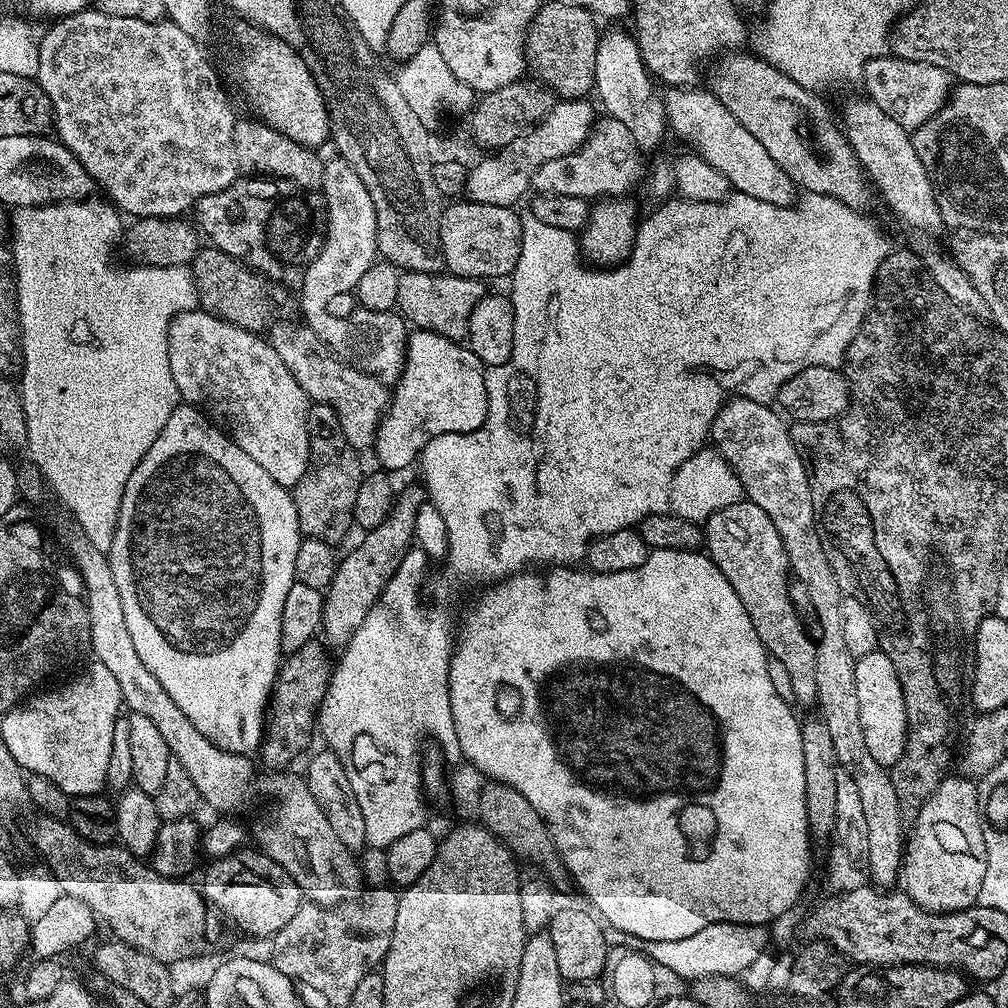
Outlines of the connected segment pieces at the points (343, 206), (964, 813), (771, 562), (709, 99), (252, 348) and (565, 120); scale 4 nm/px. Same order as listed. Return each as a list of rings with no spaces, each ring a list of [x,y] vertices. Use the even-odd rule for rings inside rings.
[[[339,156],[325,161],[320,194],[325,205],[325,240],[320,254],[316,255],[308,264],[301,276],[298,291],[300,291],[300,310],[303,314],[301,314],[303,323],[314,330],[316,336],[341,360],[354,366],[360,372],[365,372],[384,381],[389,386],[395,385],[403,373],[410,335],[410,328],[404,317],[395,311],[379,312],[378,310],[366,310],[362,307],[357,307],[345,319],[334,318],[329,312],[331,299],[335,295],[353,293],[366,271],[377,263],[379,248],[377,246],[377,211],[374,210],[374,202],[371,201],[369,191],[362,183],[362,178],[359,178],[354,168]]]
[[[949,774],[945,776],[944,781],[930,794],[930,798],[915,813],[916,825],[911,825],[910,835],[906,840],[904,850],[904,866],[902,869],[902,888],[908,896],[920,908],[925,908],[927,912],[957,912],[973,907],[979,901],[980,891],[982,890],[982,878],[986,878],[986,838],[984,837],[984,814],[980,806],[980,789],[975,779],[969,778],[963,774]]]
[[[741,498],[737,504],[726,506],[722,510],[712,513],[712,517],[703,521],[702,531],[706,555],[726,574],[726,582],[734,586],[734,594],[742,598],[742,606],[746,606],[746,614],[750,614],[750,622],[754,622],[754,630],[758,630],[758,638],[762,646],[768,650],[769,657],[780,660],[786,666],[794,688],[794,701],[799,704],[816,704],[816,646],[813,637],[808,636],[796,608],[792,605],[792,596],[788,593],[788,580],[790,584],[790,569],[788,555],[784,549],[782,538],[770,522],[770,514],[762,510],[754,501]]]
[[[700,86],[669,87],[663,93],[667,127],[684,136],[685,142],[692,147],[689,149],[710,162],[710,166],[722,173],[736,192],[774,206],[793,207],[798,199],[798,185],[782,166],[778,166],[778,162],[774,162],[774,158],[770,158],[762,142],[758,142],[758,138],[754,138],[754,134],[750,134],[750,130],[726,110],[726,106],[722,106],[720,99],[711,90],[704,89],[703,92],[702,89]]]
[[[193,310],[179,312],[173,318],[168,331],[168,353],[170,374],[174,374],[174,386],[178,386],[181,401],[200,409],[216,427],[224,429],[235,444],[242,446],[242,450],[274,478],[274,482],[289,490],[295,488],[306,474],[308,459],[312,456],[308,433],[310,401],[267,339],[209,312]]]
[[[587,99],[560,100],[553,103],[543,120],[533,128],[514,138],[510,146],[497,148],[485,160],[474,163],[468,170],[468,181],[464,187],[467,199],[473,204],[486,206],[506,206],[515,209],[516,203],[529,195],[534,174],[552,160],[569,156],[579,150],[586,142],[598,119],[598,113],[588,105]]]

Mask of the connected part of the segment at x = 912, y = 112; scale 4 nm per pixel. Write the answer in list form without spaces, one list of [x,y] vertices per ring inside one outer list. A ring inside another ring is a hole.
[[[885,54],[866,62],[863,84],[868,91],[865,92],[867,99],[882,106],[882,110],[886,110],[886,114],[890,114],[898,126],[914,130],[922,126],[922,122],[930,122],[930,118],[942,110],[952,95],[954,78],[938,66],[930,66],[930,62],[914,62],[895,54]]]

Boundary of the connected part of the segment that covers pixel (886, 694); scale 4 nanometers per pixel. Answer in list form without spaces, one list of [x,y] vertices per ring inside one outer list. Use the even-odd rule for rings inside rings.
[[[879,650],[855,657],[854,686],[858,690],[858,711],[862,717],[862,734],[866,734],[866,746],[878,766],[891,769],[902,758],[902,750],[908,741],[906,722],[906,698],[902,698],[902,682],[894,670],[894,662]]]

